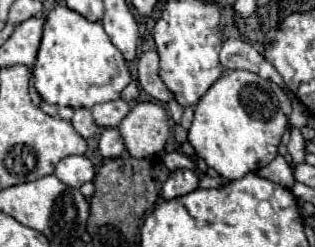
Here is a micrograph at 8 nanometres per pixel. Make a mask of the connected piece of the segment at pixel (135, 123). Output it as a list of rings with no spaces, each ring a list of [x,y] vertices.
[[[137,102],[121,120],[119,132],[133,158],[151,158],[165,148],[169,138],[169,116],[155,102]]]

